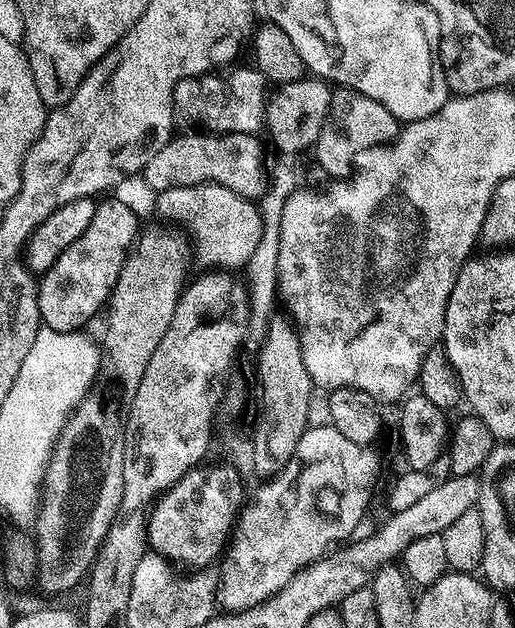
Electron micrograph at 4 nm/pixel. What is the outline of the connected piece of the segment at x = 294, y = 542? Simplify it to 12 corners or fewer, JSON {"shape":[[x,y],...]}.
{"shape":[[306,428],[249,496],[218,580],[243,611],[355,534],[374,450]]}

